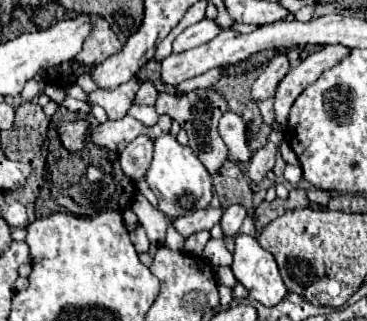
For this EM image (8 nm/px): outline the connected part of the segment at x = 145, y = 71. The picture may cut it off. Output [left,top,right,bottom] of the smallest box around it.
[138,59,176,95]

